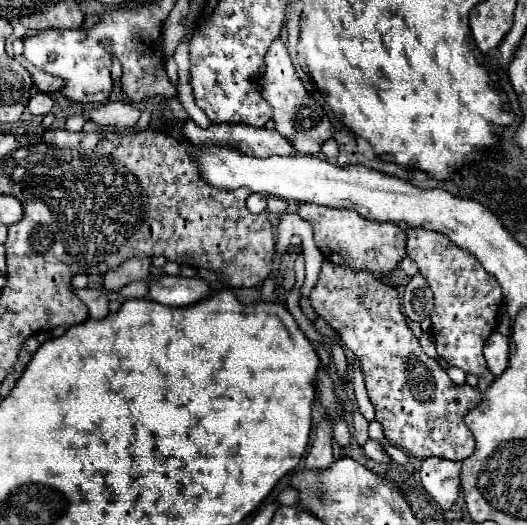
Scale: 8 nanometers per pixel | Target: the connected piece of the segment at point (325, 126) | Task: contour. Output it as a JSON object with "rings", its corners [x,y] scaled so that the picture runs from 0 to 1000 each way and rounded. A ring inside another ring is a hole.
{"rings":[[[524,70],[516,78],[501,116],[505,116],[505,131],[501,131],[501,143],[493,154],[493,173],[497,173],[497,185],[520,208],[516,227],[524,234],[524,250],[535,261],[543,261],[565,291],[573,288],[581,295],[600,295],[607,288],[611,272],[634,257],[634,242],[630,242],[619,211],[573,162],[535,70]]]}

